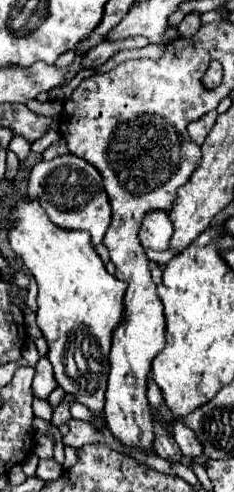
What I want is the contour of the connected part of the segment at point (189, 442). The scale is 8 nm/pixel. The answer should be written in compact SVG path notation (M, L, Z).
M174 422L172 424L172 436L178 442L180 452L184 456L190 456L190 458L200 458L202 456L202 446L200 446L196 434L188 426L184 426L182 422Z

